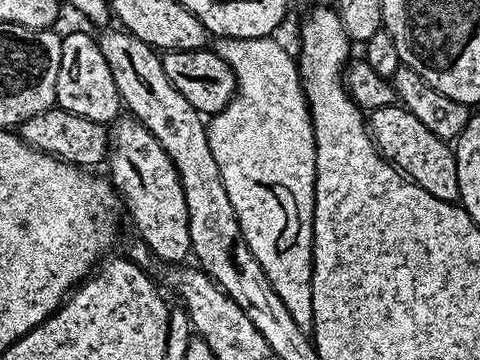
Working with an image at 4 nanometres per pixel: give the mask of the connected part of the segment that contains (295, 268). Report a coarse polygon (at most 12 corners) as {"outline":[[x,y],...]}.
{"outline":[[216,37],[207,122],[266,279],[311,330],[316,144],[297,58]]}

